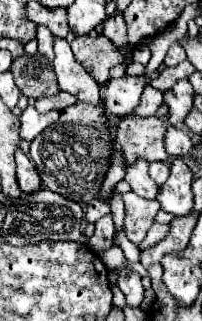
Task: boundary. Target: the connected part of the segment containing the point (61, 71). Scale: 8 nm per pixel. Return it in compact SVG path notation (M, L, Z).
M54 39L54 71L58 77L58 85L62 91L74 95L78 101L88 103L88 105L98 105L98 85L96 81L82 69L82 65L76 63L70 45L66 39Z

